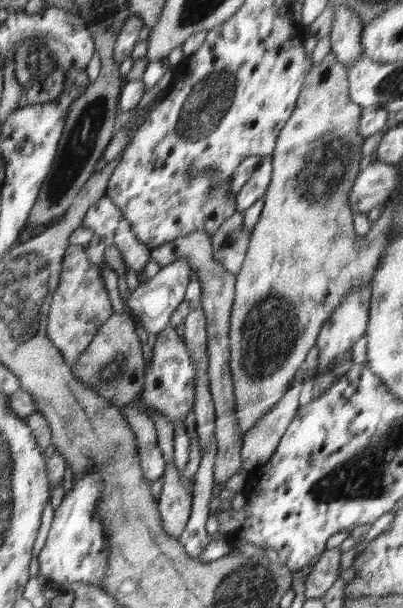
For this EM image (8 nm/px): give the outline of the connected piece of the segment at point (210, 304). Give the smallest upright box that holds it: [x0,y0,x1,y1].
[151,231,243,489]

